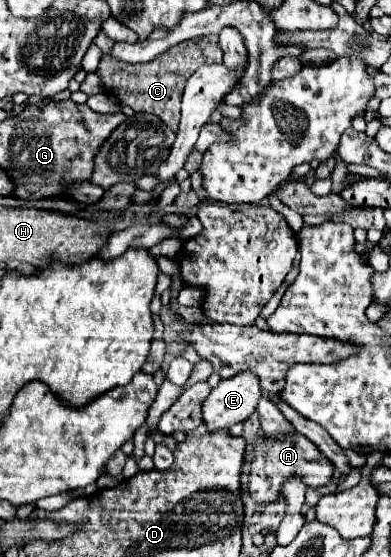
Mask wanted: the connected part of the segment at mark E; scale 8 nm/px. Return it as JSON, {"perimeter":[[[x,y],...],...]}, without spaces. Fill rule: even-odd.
{"perimeter":[[[243,373],[235,379],[223,379],[203,401],[203,425],[207,431],[221,431],[243,423],[255,411],[259,397],[261,387],[255,375]]]}

